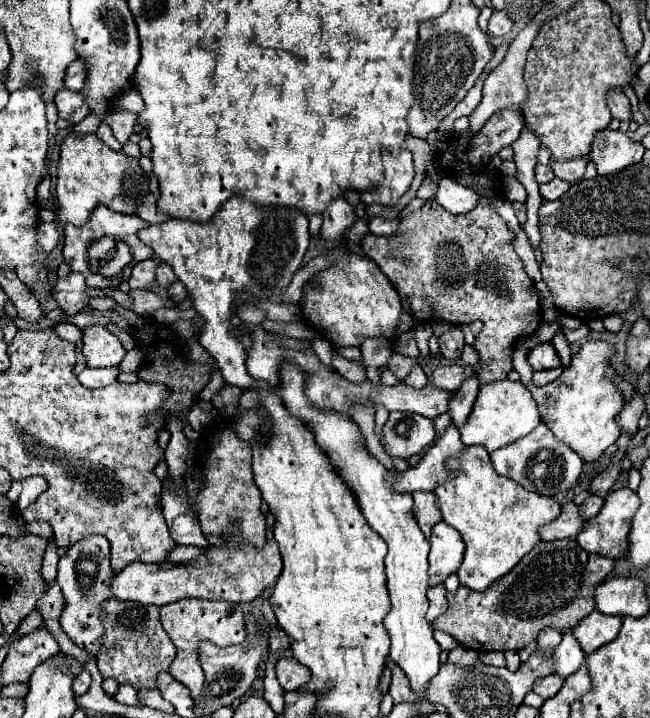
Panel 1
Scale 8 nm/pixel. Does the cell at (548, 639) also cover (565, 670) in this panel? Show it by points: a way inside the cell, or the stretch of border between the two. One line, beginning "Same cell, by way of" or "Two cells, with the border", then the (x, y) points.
Two cells, with the border (552, 656), (552, 653), (555, 651), (555, 648), (559, 646), (560, 641), (562, 640), (562, 633)

